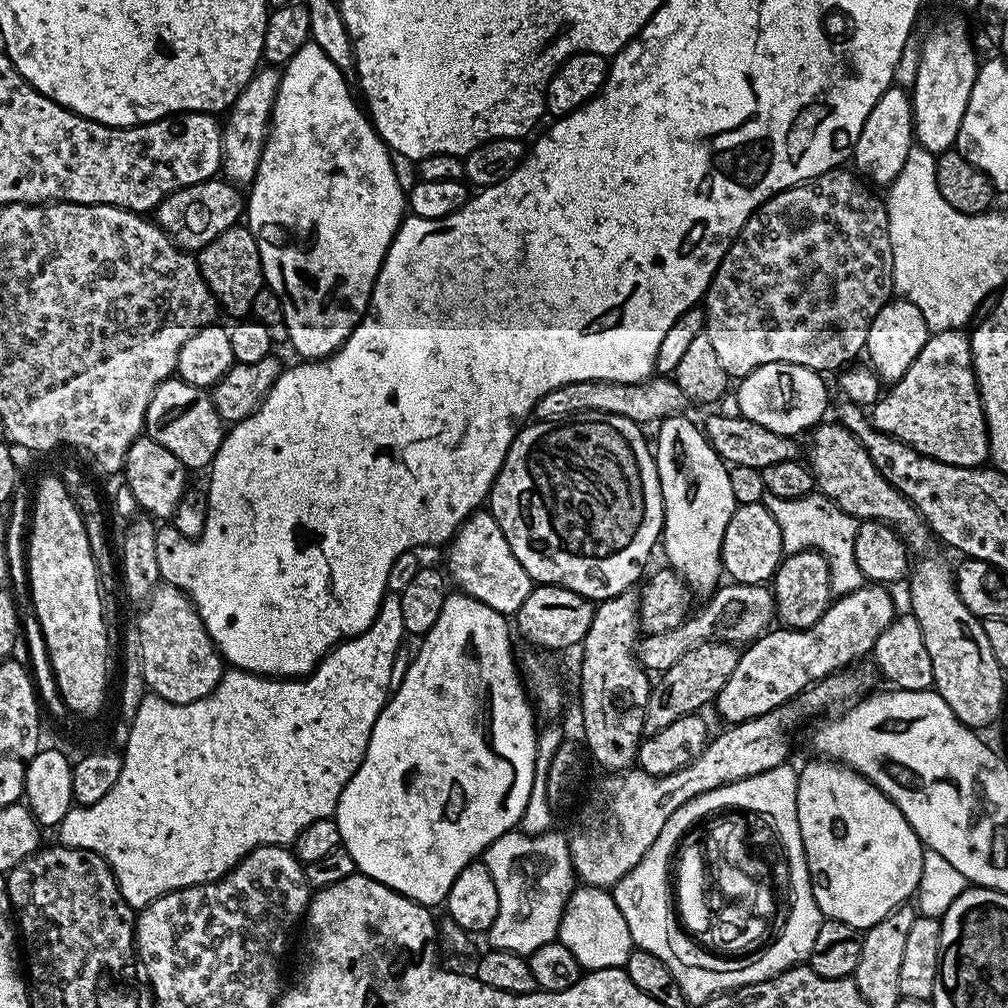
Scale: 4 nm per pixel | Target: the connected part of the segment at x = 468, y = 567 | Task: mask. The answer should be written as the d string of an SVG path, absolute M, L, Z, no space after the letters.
M477 510L461 524L452 537L448 548L447 575L451 583L456 584L461 593L472 600L490 606L490 610L498 610L505 618L515 614L522 602L531 594L534 581L526 570L522 570L522 562L514 558L514 550L510 550L510 542L506 542L506 534L492 517L491 511Z

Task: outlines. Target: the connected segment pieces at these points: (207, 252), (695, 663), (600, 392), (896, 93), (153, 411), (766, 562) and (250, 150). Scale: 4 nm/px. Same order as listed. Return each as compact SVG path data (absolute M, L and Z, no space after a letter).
M247 226L226 229L205 248L198 252L200 273L206 286L212 291L217 305L232 318L244 318L252 311L252 303L260 288L265 287L264 271L260 265L258 242Z
M713 638L705 644L694 646L686 654L682 654L682 658L678 658L678 662L674 662L674 666L670 666L670 670L659 673L657 680L660 681L655 681L652 684L652 692L649 694L646 702L645 733L657 732L662 730L662 726L670 726L670 722L678 722L678 718L699 713L703 704L711 705L722 690L722 686L726 686L730 674L734 674L734 666L738 666L740 653L741 649L737 645L721 644L719 640Z
M649 378L642 384L623 384L609 380L570 382L550 390L536 403L535 419L540 422L564 422L577 414L603 414L630 418L641 426L655 425L668 416L679 416L685 411L686 398L672 378Z
M903 87L885 88L883 94L876 97L874 108L868 112L861 123L860 132L854 138L850 160L856 163L855 171L873 185L892 184L894 178L898 178L898 170L906 166L906 158L913 147L912 97Z
M179 378L163 380L154 390L154 394L150 398L150 406L146 410L144 426L148 437L154 442L158 442L158 446L162 446L162 450L170 450L170 454L174 454L174 458L178 458L178 462L182 462L185 469L188 470L193 470L192 468L207 469L211 465L212 459L222 446L226 431L226 421L218 414L215 399L205 389L190 386L185 380Z
M761 503L741 504L736 507L726 534L722 534L722 562L729 581L737 584L764 584L776 574L776 567L785 555L782 536L774 515Z
M272 66L261 67L253 72L232 107L227 109L228 121L225 119L220 129L222 134L220 172L223 179L233 185L251 185L252 179L258 174L264 140L268 136L268 126L272 123L272 107L279 85L280 72Z

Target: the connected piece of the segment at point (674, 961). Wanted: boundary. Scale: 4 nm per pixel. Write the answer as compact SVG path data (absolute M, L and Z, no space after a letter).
M785 762L774 770L766 770L762 774L754 774L745 780L739 780L726 786L718 786L706 794L698 794L698 798L686 802L686 806L682 806L678 810L674 810L674 814L670 814L668 821L676 824L676 828L674 826L662 826L662 834L658 834L658 838L666 838L672 844L672 840L676 840L676 836L680 836L680 828L684 828L684 824L688 824L688 820L696 820L696 816L700 816L700 812L708 812L708 808L716 808L720 804L748 804L748 808L760 808L760 812L768 812L775 818L776 824L780 824L780 833L784 835L784 844L788 844L788 856L792 856L792 869L795 870L792 873L792 884L796 884L796 909L791 911L791 917L787 919L786 930L782 934L778 934L778 938L774 938L772 945L765 948L756 961L750 962L747 966L738 966L738 970L720 970L716 966L707 968L706 965L699 964L694 957L687 956L680 949L683 944L692 944L694 938L690 934L668 932L668 893L664 892L664 877L652 869L652 866L656 866L656 864L660 864L662 860L668 858L666 850L662 850L658 846L650 846L650 850L646 850L646 854L640 859L638 866L634 866L634 870L627 872L624 878L614 885L614 895L618 902L618 910L622 910L622 918L626 918L626 926L630 926L630 938L633 945L641 952L654 954L654 958L658 958L668 967L670 974L674 974L685 1001L689 1005L703 1006L709 996L718 996L722 992L730 992L733 988L741 988L754 982L766 982L770 977L776 976L788 968L803 965L810 958L812 936L818 934L818 929L824 917L812 893L812 879L807 872L808 860L804 857L804 843L802 842L802 834L798 830L798 806L796 805L796 799L798 798L798 772L795 767L792 769L790 765L791 763Z

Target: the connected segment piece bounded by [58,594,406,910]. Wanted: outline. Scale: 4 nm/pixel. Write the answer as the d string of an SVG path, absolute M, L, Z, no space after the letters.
M385 595L380 603L374 622L360 636L342 640L319 664L313 672L303 678L277 678L275 676L259 676L253 672L243 672L240 668L229 667L224 677L218 682L216 689L206 698L198 702L175 704L166 702L166 698L148 694L138 707L133 725L130 726L129 744L122 748L122 774L118 782L105 796L93 804L74 806L62 818L58 825L59 843L66 848L81 848L98 854L108 863L114 878L120 883L122 898L126 898L128 907L139 910L150 902L170 894L174 890L189 888L195 884L209 884L221 878L235 864L255 848L265 848L271 844L288 846L296 839L296 835L310 822L327 820L335 813L336 803L351 776L356 775L362 758L368 749L370 734L374 730L374 722L378 722L378 714L388 701L391 682L391 668L395 656L405 643L406 633L402 626L402 602L399 595Z

